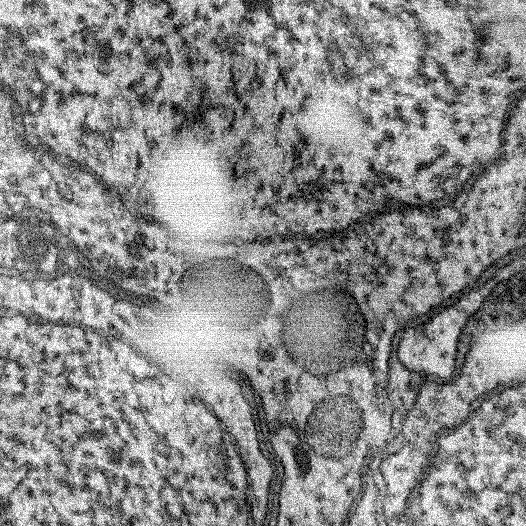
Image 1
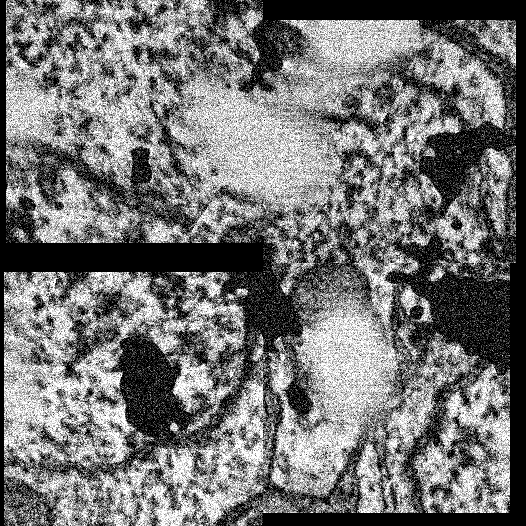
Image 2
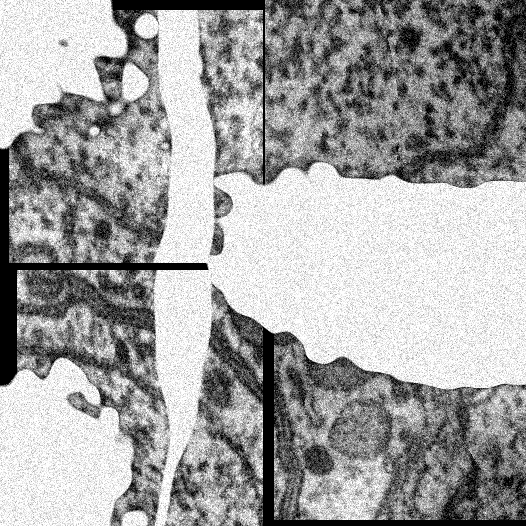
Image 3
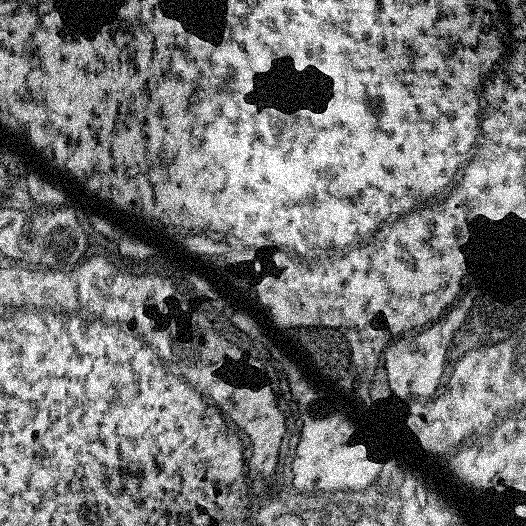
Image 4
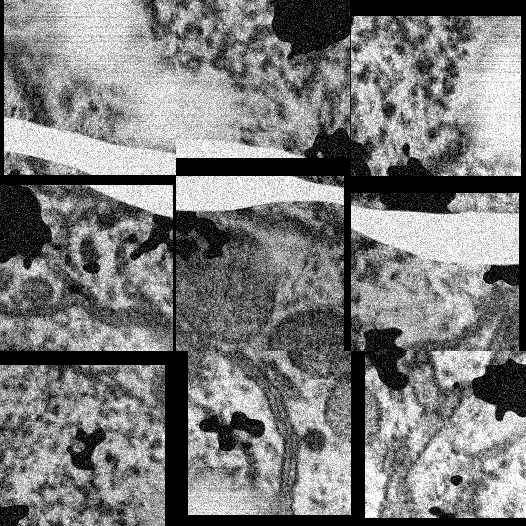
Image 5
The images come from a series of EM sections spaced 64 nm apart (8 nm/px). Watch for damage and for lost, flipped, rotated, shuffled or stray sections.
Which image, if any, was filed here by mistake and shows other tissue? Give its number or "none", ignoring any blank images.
none

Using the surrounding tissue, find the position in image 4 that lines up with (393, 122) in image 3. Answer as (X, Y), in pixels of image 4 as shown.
(345, 152)

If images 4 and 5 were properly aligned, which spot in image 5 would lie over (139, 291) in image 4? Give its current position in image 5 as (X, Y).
(122, 340)

